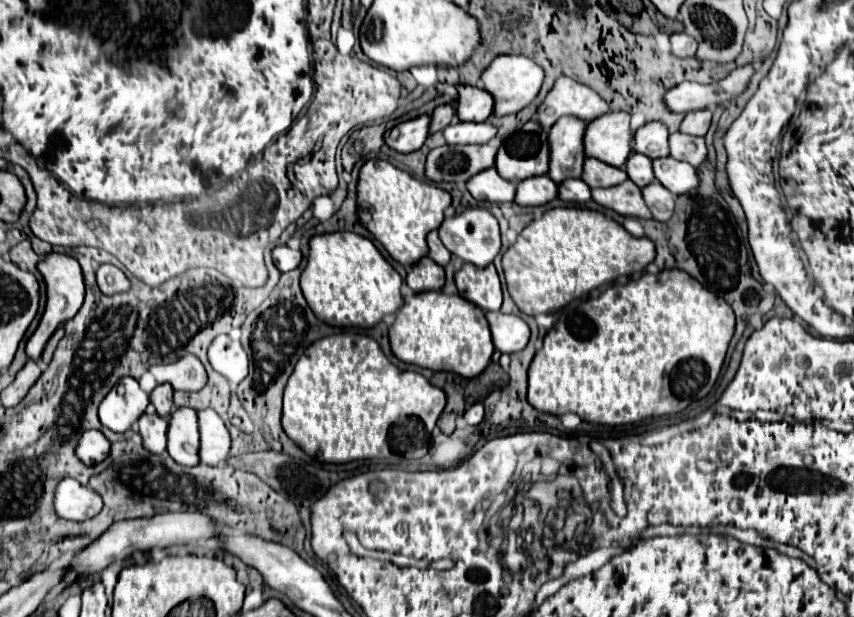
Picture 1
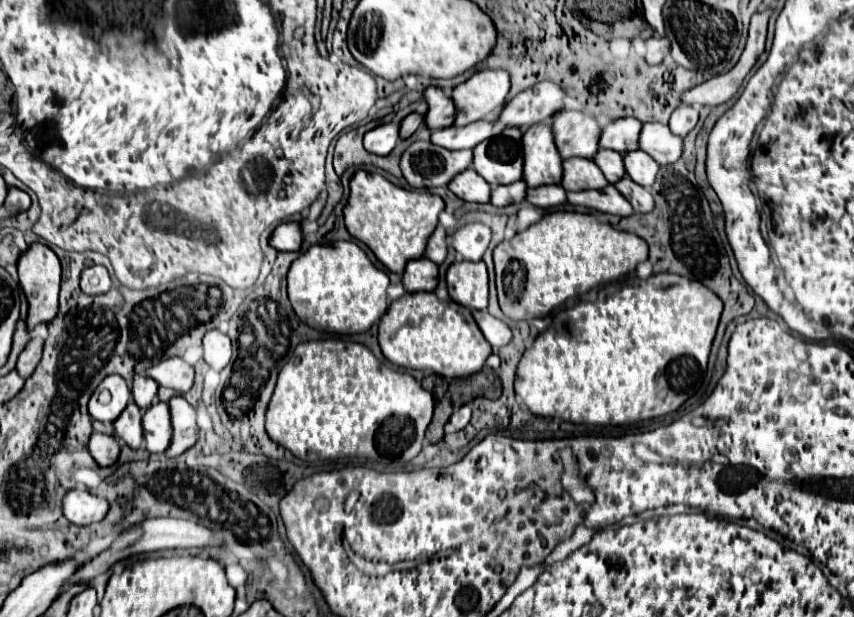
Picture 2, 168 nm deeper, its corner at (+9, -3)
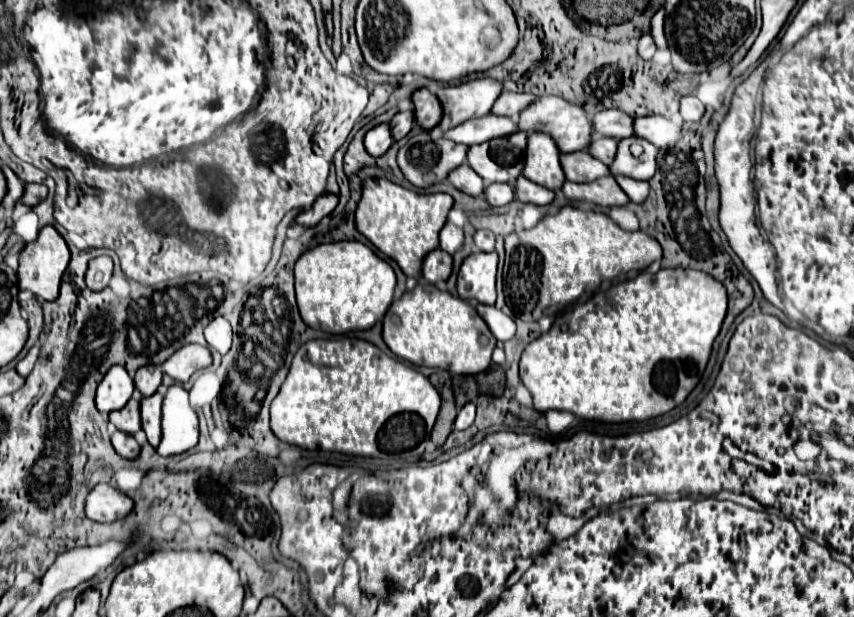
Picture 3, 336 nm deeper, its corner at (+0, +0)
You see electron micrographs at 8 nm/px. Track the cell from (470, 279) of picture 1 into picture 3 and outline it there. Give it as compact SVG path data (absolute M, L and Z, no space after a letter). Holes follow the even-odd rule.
M494 251L468 255L458 273L458 295L466 301L476 299L484 305L494 305L496 265L498 265L498 255Z

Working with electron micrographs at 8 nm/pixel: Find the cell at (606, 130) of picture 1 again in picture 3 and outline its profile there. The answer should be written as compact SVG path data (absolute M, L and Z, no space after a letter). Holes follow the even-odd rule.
M554 95L540 97L528 109L524 109L520 115L520 129L548 133L550 137L554 137L554 141L562 153L582 151L592 141L592 119L586 115L586 111L580 105L568 103L566 99L554 97Z

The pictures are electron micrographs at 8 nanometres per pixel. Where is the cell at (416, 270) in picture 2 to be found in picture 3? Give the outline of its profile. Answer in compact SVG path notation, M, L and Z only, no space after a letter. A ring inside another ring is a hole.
M434 249L432 253L428 253L424 257L422 263L422 279L426 279L428 283L438 283L438 281L446 281L452 273L452 257L442 251L442 249Z

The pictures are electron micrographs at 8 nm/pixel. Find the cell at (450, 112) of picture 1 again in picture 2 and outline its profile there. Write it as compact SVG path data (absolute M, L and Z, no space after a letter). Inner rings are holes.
M411 112L411 114L405 116L405 118L401 120L401 124L399 124L399 138L401 138L401 140L409 138L421 124L423 124L423 114Z

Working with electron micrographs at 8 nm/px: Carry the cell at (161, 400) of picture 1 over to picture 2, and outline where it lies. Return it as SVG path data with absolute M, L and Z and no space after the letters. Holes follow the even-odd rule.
M135 374L133 378L133 386L131 386L131 392L133 392L133 400L137 402L137 406L141 410L149 408L149 404L153 404L155 396L157 396L157 382L149 376L141 376L141 374Z

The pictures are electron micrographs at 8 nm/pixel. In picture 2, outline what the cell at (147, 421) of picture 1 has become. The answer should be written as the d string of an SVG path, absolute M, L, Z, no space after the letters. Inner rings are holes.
M129 402L127 408L117 416L117 420L113 422L115 434L129 444L131 448L139 448L143 444L143 426L141 426L141 410L137 408L135 402Z

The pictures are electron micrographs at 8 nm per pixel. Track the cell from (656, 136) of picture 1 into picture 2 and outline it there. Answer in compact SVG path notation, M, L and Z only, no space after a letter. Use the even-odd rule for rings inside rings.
M617 118L601 130L601 148L615 152L627 152L637 148L637 136L641 134L641 122L635 118Z

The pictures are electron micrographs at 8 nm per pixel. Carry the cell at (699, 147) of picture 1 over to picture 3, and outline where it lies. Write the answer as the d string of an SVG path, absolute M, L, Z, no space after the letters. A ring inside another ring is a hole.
M636 117L634 119L634 135L650 141L652 145L656 145L658 149L672 149L674 145L678 145L682 133L680 133L680 125L666 119L666 117Z

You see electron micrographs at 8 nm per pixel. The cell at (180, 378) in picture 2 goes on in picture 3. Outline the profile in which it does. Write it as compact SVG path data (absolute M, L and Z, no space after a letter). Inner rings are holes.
M184 345L178 349L168 361L164 361L162 369L172 379L186 383L196 371L208 367L212 363L212 355L202 345Z

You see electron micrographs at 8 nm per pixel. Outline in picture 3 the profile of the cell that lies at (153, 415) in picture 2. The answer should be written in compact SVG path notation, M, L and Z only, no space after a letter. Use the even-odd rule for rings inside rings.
M160 389L152 397L144 397L140 401L142 429L144 429L144 433L148 437L148 443L152 447L156 447L160 443L160 437L162 437L162 429L160 429L160 421L162 421L162 397L164 397L164 391Z

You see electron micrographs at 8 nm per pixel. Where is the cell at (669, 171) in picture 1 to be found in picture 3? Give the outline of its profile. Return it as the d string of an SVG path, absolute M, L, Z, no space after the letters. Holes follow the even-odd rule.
M640 137L622 139L618 143L618 153L610 171L612 175L620 173L632 179L650 181L650 177L654 177L656 173L656 155L658 149L648 141L642 141Z

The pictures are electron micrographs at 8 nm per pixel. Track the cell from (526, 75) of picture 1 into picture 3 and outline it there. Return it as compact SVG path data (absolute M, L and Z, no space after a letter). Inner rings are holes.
M480 77L460 85L438 89L436 95L444 107L444 117L438 127L446 131L472 117L488 115L500 93L502 83L492 77Z

